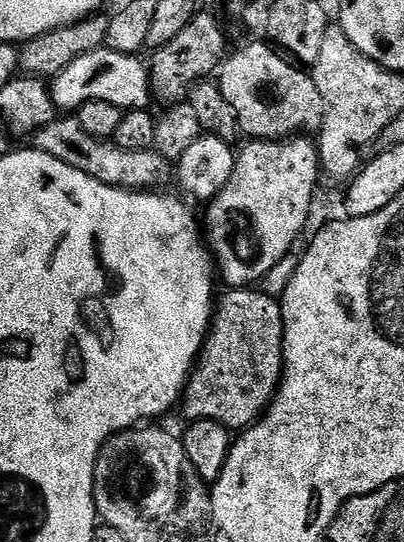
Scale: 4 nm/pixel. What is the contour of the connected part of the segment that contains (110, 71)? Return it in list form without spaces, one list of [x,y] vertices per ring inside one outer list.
[[[108,49],[93,50],[80,60],[72,60],[64,72],[49,83],[50,95],[55,107],[62,112],[77,112],[89,102],[112,104],[120,111],[150,110],[152,91],[147,63],[136,54],[120,54]]]

